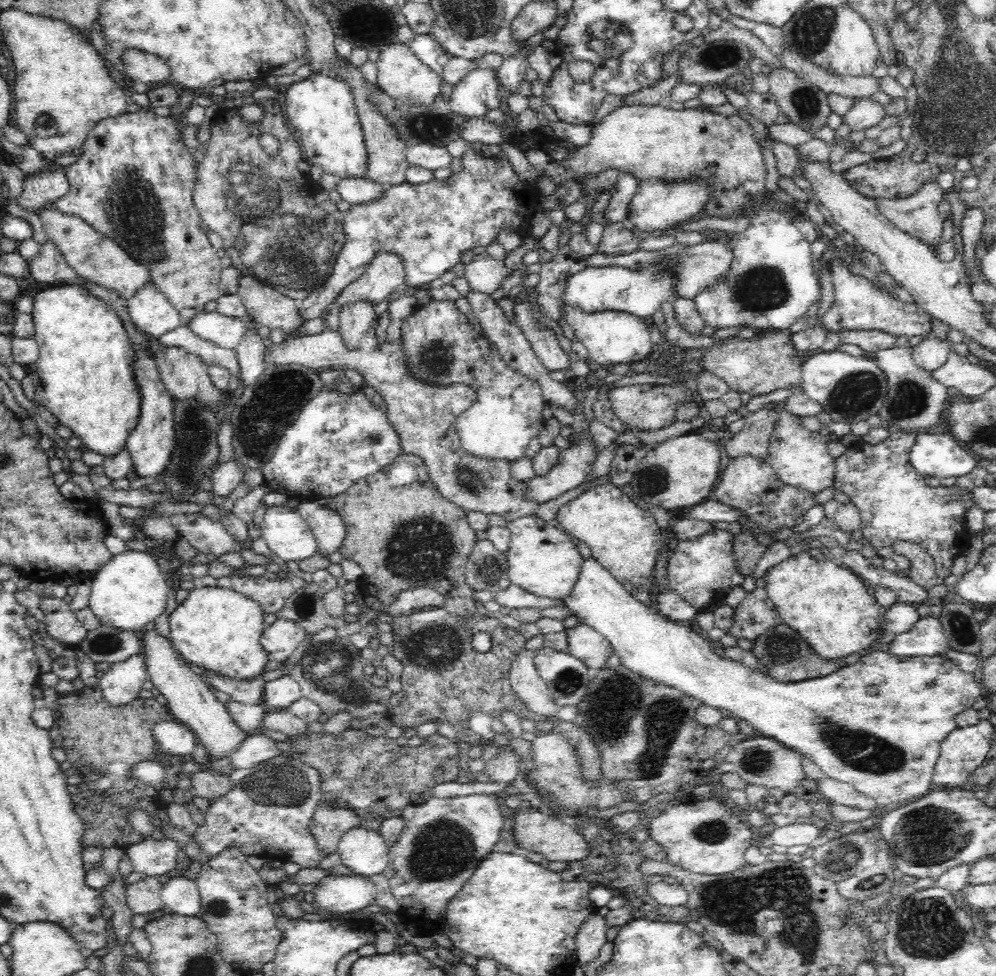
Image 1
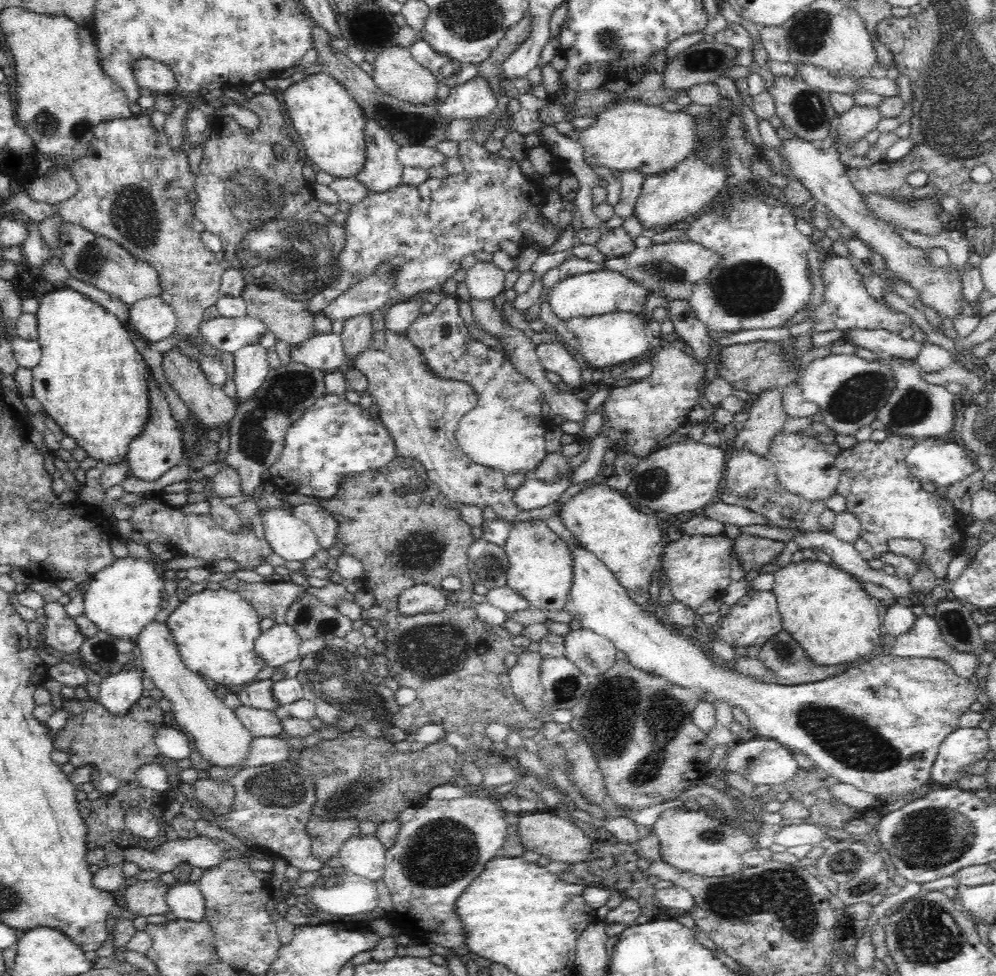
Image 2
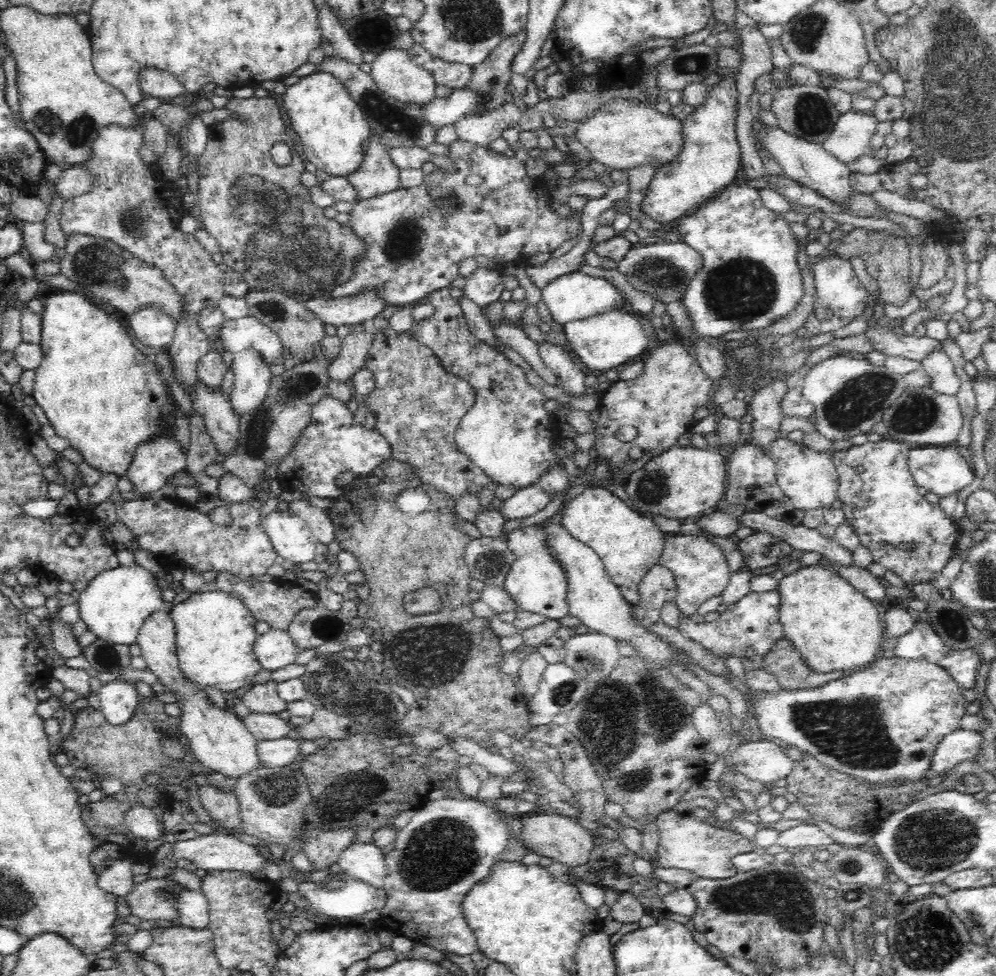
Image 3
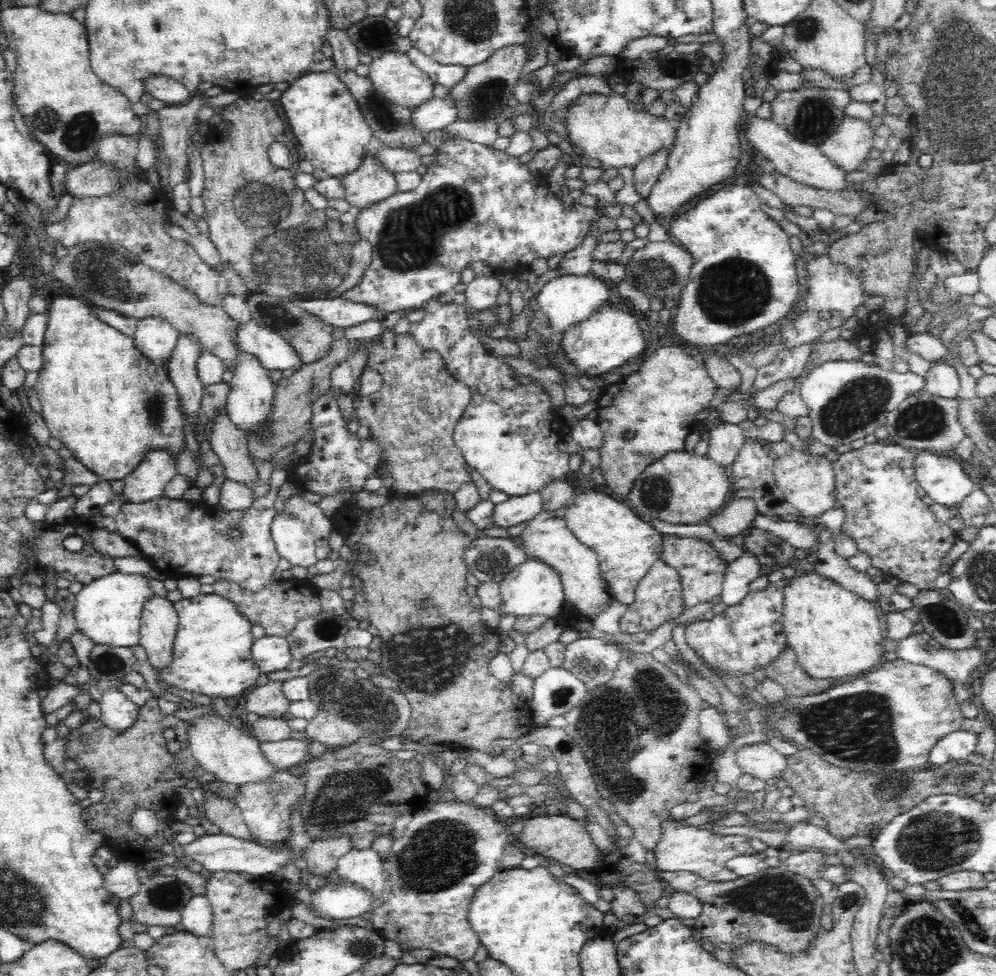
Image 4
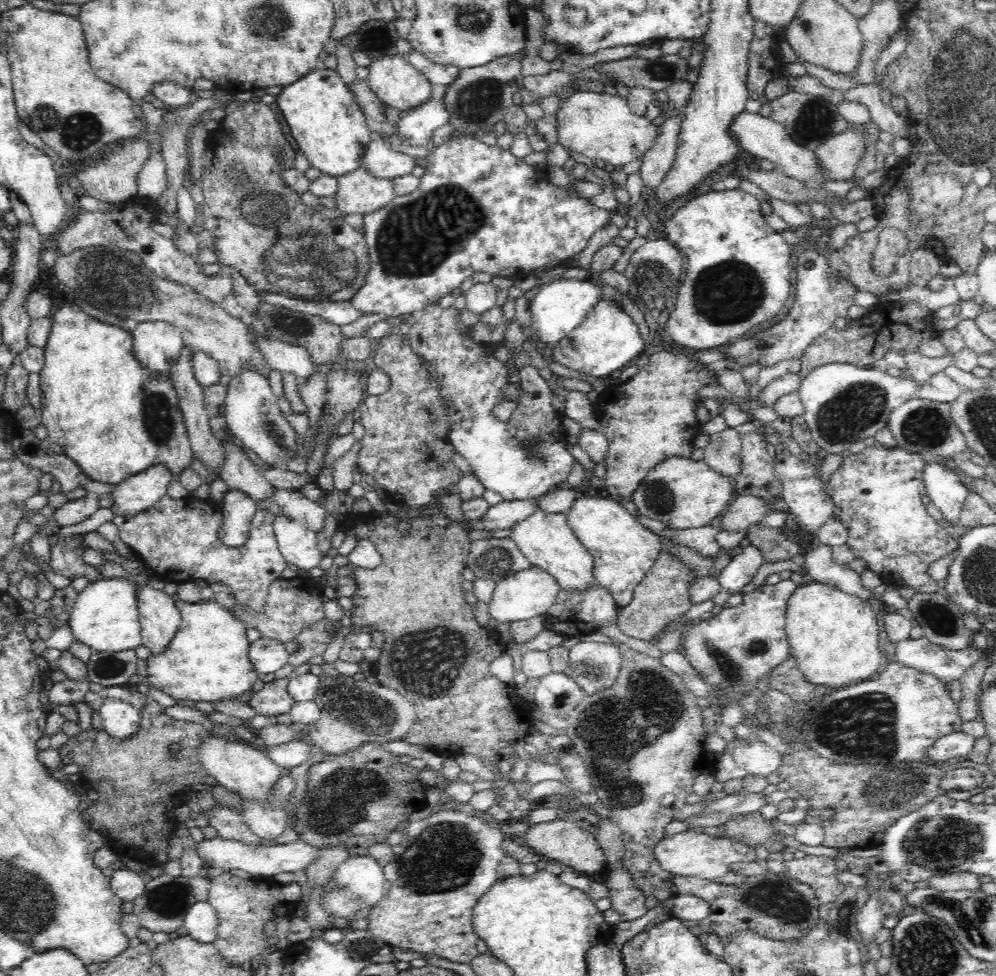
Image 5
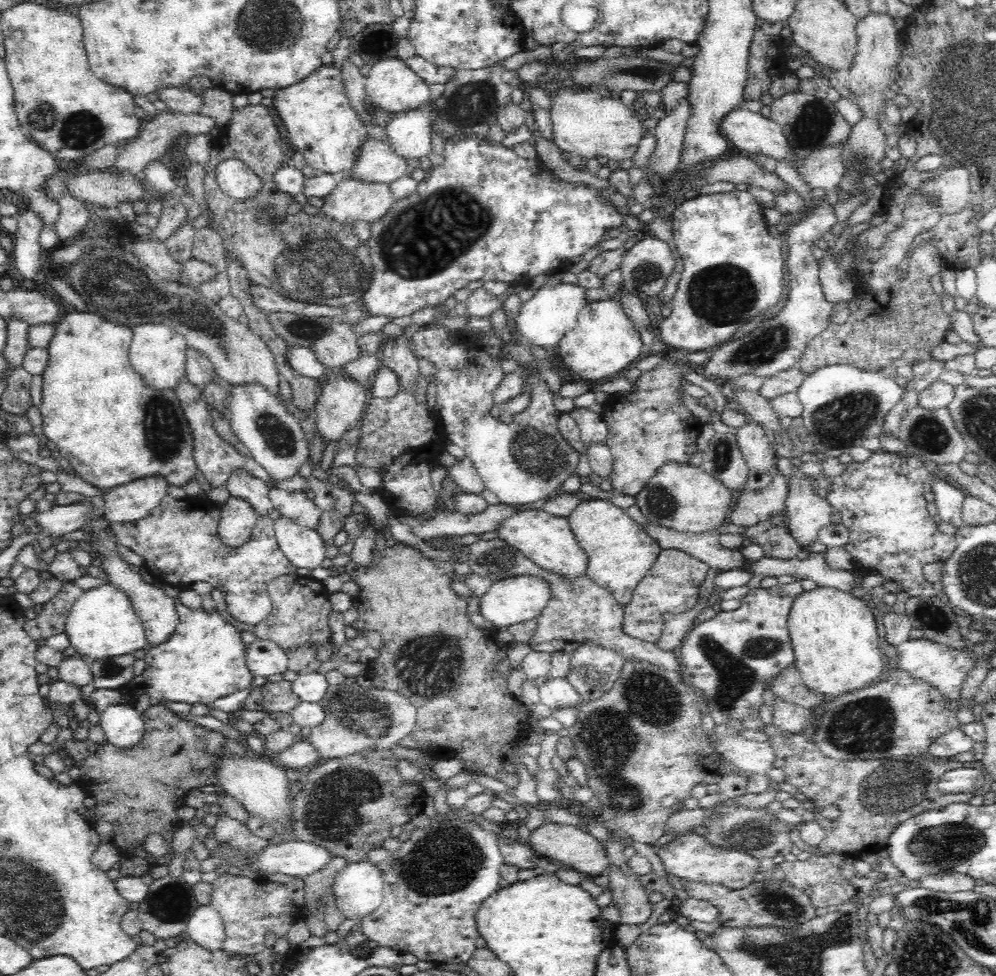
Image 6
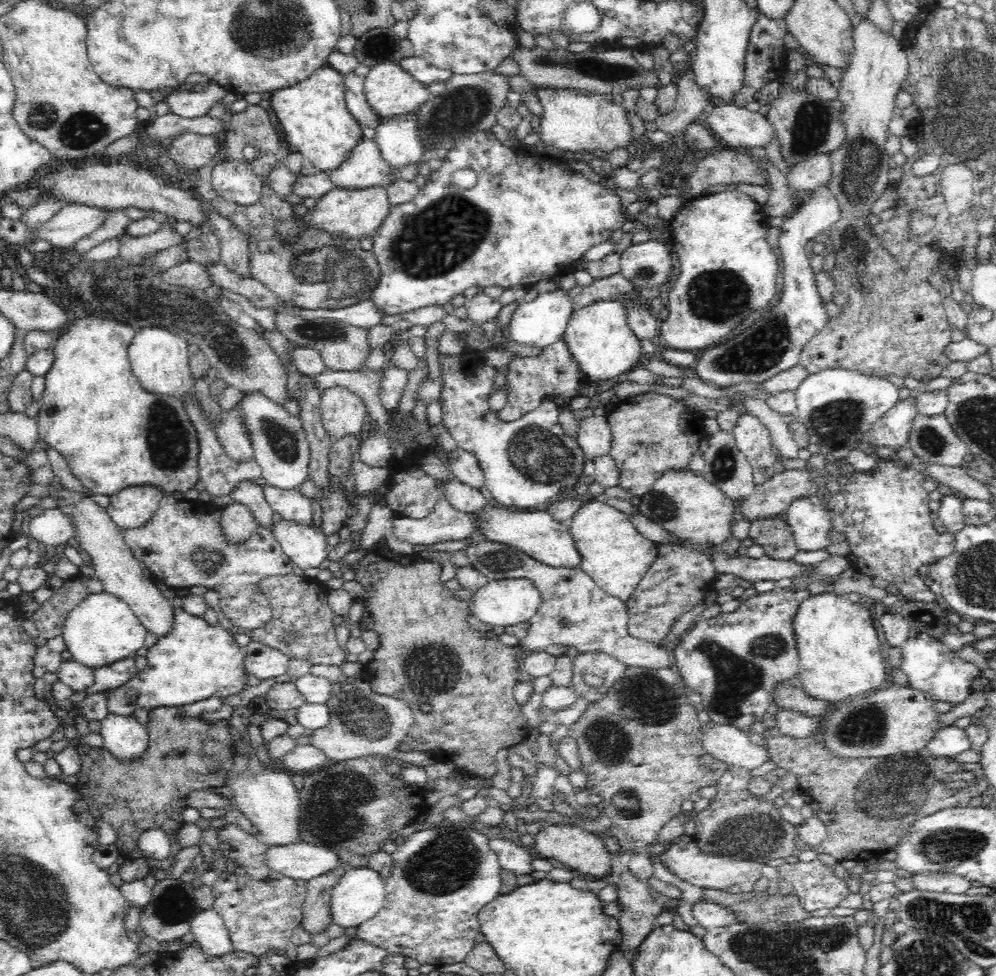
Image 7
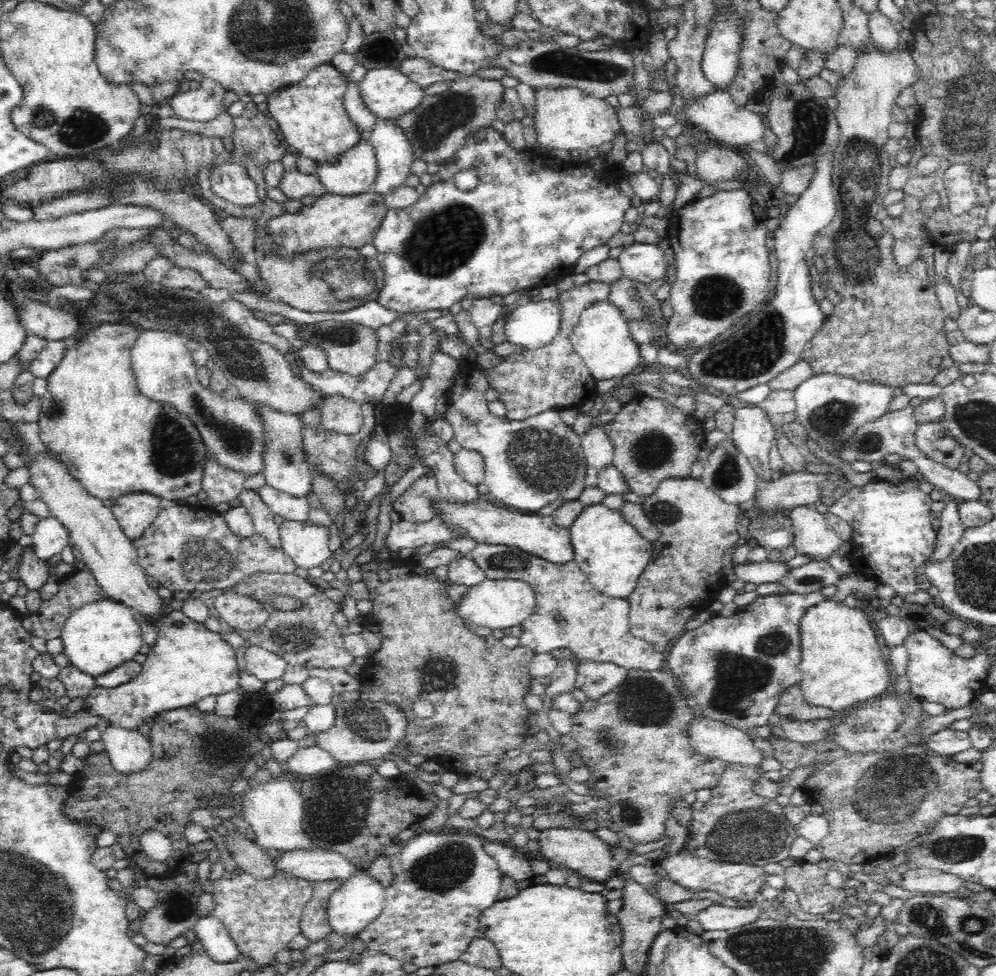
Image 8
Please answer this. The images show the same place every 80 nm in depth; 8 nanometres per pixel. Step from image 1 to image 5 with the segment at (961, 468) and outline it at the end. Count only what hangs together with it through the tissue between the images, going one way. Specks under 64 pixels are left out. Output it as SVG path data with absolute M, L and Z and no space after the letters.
M930 462L924 468L922 482L931 502L942 512L943 520L950 524L959 522L963 504L970 494L959 476L949 466Z

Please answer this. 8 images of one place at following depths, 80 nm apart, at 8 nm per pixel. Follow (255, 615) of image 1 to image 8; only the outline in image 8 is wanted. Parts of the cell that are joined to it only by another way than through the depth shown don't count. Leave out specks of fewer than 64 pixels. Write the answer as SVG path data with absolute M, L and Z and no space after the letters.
M174 610L162 620L144 620L156 628L158 638L142 664L142 673L131 682L115 688L96 685L81 706L88 714L101 718L107 725L136 732L142 724L154 723L164 712L190 707L207 696L240 692L241 672L236 652L223 636L192 622L181 611Z

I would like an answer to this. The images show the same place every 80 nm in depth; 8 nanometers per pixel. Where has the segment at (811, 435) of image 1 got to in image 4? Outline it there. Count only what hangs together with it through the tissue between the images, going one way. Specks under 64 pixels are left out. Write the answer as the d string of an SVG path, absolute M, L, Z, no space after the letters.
M787 441L767 444L768 453L773 458L773 475L788 504L794 507L800 518L820 518L824 512L834 507L835 474L832 461L826 456L806 454L802 447L792 446Z

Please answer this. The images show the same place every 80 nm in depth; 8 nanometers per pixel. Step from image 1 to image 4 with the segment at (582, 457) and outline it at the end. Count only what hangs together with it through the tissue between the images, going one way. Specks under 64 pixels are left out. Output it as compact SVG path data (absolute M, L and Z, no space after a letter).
M540 493L526 496L510 497L494 505L491 524L496 528L510 528L516 524L529 521L535 514L543 511Z

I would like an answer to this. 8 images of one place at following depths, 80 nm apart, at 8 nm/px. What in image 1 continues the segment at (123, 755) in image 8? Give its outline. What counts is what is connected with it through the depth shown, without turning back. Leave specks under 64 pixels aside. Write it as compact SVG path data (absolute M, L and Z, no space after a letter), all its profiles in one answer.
M142 654L132 656L126 662L107 665L105 669L98 688L103 700L115 708L138 699L144 681L149 679Z

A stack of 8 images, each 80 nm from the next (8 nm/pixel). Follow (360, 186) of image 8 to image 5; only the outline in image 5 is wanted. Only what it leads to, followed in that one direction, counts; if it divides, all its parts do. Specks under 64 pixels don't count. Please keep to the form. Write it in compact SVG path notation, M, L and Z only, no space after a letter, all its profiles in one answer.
M375 136L370 144L364 147L360 163L360 167L370 177L392 181L411 174L415 166L414 158L402 152L396 152L389 142Z

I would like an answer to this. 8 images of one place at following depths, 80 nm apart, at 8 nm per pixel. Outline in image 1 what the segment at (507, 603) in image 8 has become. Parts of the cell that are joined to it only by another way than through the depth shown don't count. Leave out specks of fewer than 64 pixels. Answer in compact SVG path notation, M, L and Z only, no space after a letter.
M535 514L517 518L507 525L511 532L510 544L505 552L509 564L509 584L560 605L570 594L583 559L574 540L572 541L571 536L556 523L546 521Z

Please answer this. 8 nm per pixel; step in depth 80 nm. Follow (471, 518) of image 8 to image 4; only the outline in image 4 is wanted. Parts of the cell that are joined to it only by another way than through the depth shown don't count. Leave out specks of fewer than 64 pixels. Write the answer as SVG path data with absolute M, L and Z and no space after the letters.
M564 506L558 510L543 510L535 514L534 518L531 518L520 530L519 544L528 558L543 562L560 577L566 603L578 606L579 610L589 616L594 615L594 620L596 620L603 613L603 607L610 608L614 601L613 594L599 573L596 553L584 546L566 524L566 509L567 507Z

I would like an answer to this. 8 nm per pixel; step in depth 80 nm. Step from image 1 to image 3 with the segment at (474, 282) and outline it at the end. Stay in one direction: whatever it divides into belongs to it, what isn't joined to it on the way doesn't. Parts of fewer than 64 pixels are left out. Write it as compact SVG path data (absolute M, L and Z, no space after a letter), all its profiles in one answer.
M478 267L468 278L463 292L480 308L500 299L504 290L503 276L489 268Z

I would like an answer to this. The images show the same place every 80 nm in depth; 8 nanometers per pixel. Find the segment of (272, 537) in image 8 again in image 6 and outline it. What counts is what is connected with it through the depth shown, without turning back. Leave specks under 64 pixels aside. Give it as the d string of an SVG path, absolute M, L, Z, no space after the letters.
M243 470L226 482L226 490L229 490L231 496L247 502L259 517L268 516L273 508L268 489L266 482L250 476Z

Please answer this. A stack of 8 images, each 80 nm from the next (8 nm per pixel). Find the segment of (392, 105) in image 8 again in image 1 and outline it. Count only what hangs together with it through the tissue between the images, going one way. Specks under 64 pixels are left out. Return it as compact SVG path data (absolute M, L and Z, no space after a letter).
M394 42L390 46L380 48L380 51L376 61L378 69L376 85L384 92L410 106L428 106L441 96L442 79L414 56L409 45Z

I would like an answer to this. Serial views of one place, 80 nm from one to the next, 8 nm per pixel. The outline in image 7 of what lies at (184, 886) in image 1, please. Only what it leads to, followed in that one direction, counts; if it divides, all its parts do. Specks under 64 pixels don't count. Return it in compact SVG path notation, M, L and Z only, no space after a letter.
M213 908L201 910L194 916L190 932L194 935L194 942L210 956L218 958L234 951L228 929Z

